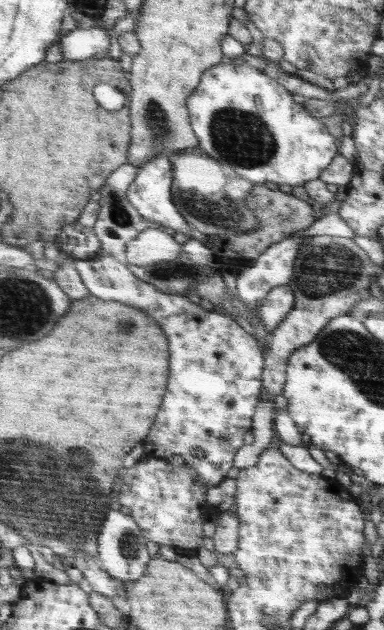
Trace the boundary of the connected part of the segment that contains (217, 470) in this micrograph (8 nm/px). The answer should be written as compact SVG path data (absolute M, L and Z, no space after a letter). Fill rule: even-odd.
M100 252L86 260L75 259L74 265L90 295L140 308L150 314L158 324L162 324L164 332L168 332L168 340L172 344L172 380L168 380L170 392L168 396L164 396L164 408L160 408L160 416L156 416L156 428L152 428L152 436L144 440L143 452L148 457L156 458L180 454L185 464L190 464L203 477L203 484L208 489L224 484L224 480L232 476L236 451L248 444L248 432L252 432L252 415L261 401L260 393L265 389L263 374L267 358L264 348L260 347L256 331L248 332L248 328L240 324L240 319L232 319L232 315L226 315L225 312L209 311L192 303L185 295L166 294L153 288L151 284L138 278L120 257ZM196 448L204 450L202 459L192 455L192 450Z

